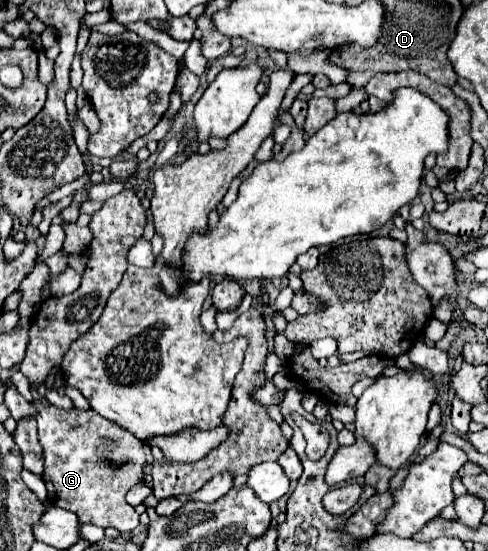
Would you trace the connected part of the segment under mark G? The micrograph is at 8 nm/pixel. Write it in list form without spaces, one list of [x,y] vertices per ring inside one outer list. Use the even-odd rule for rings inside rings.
[[[46,406],[36,414],[36,422],[38,422],[38,442],[44,450],[44,474],[42,474],[42,478],[44,478],[44,484],[48,490],[48,502],[52,506],[74,512],[80,518],[80,522],[84,522],[84,524],[94,524],[100,528],[114,526],[120,532],[132,532],[138,526],[138,512],[132,506],[128,506],[128,502],[124,500],[124,494],[138,480],[144,478],[142,468],[146,464],[146,454],[144,454],[144,446],[140,444],[140,440],[136,440],[130,432],[118,428],[110,420],[102,418],[94,410],[66,412],[66,410],[60,410],[56,406]],[[98,430],[116,430],[116,442],[118,442],[116,452],[110,452],[100,444]]]

